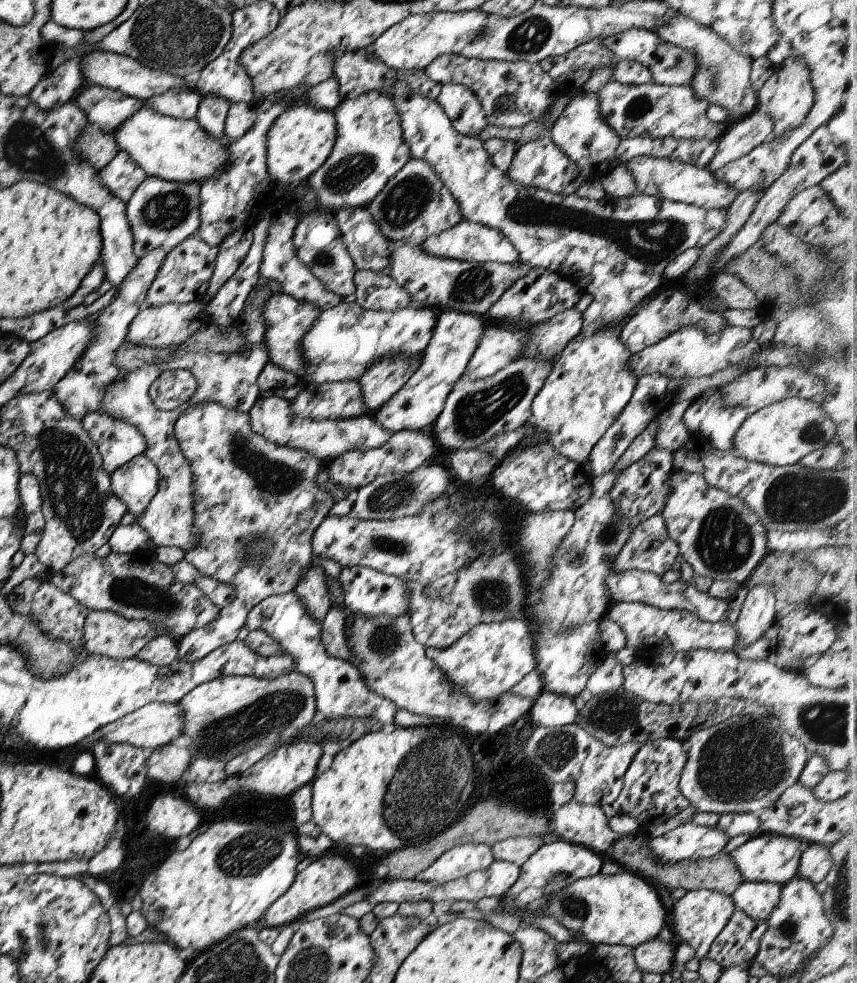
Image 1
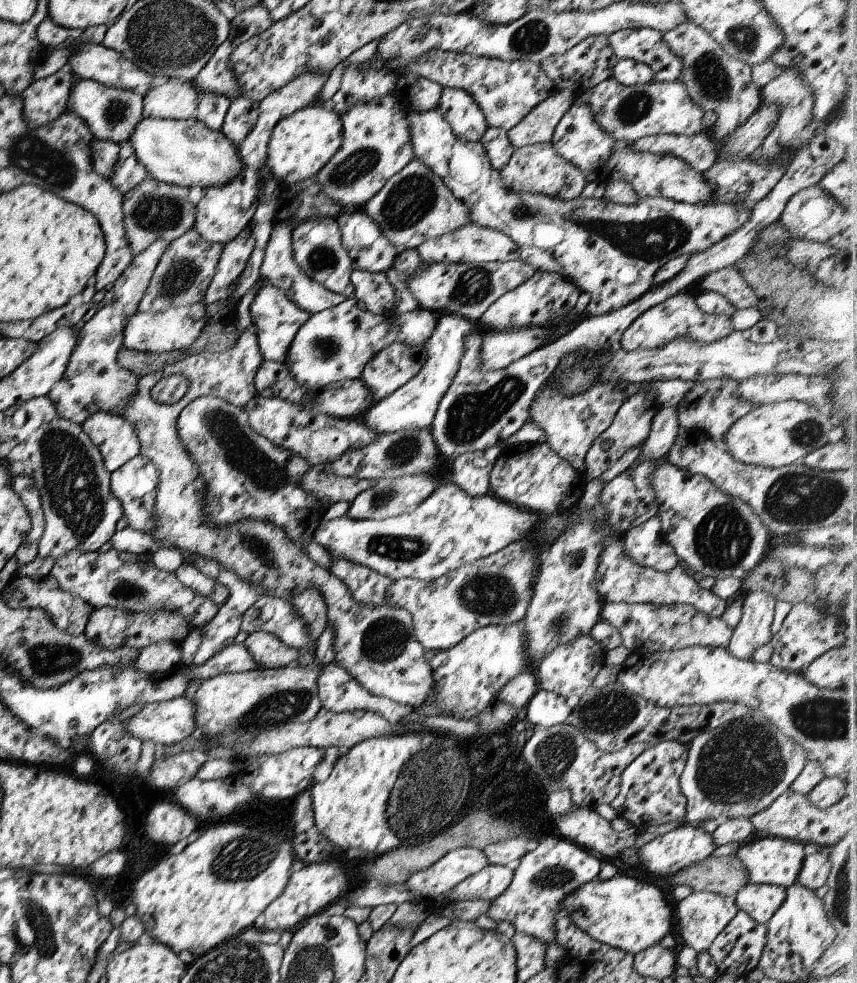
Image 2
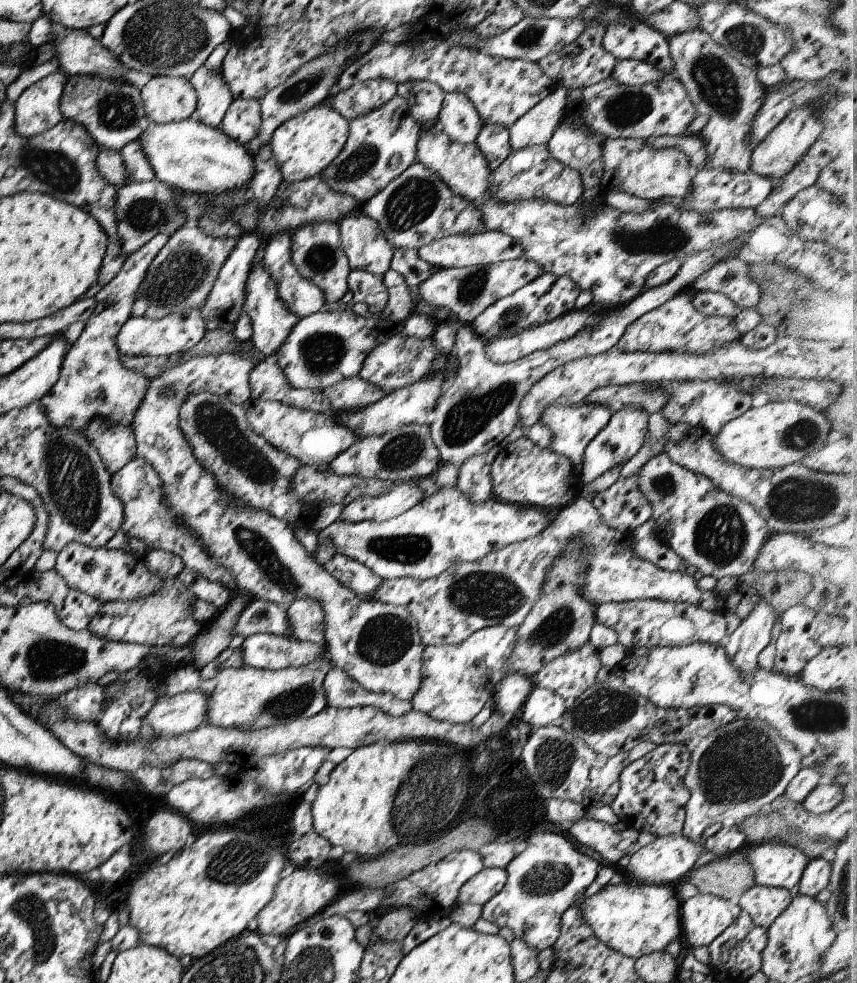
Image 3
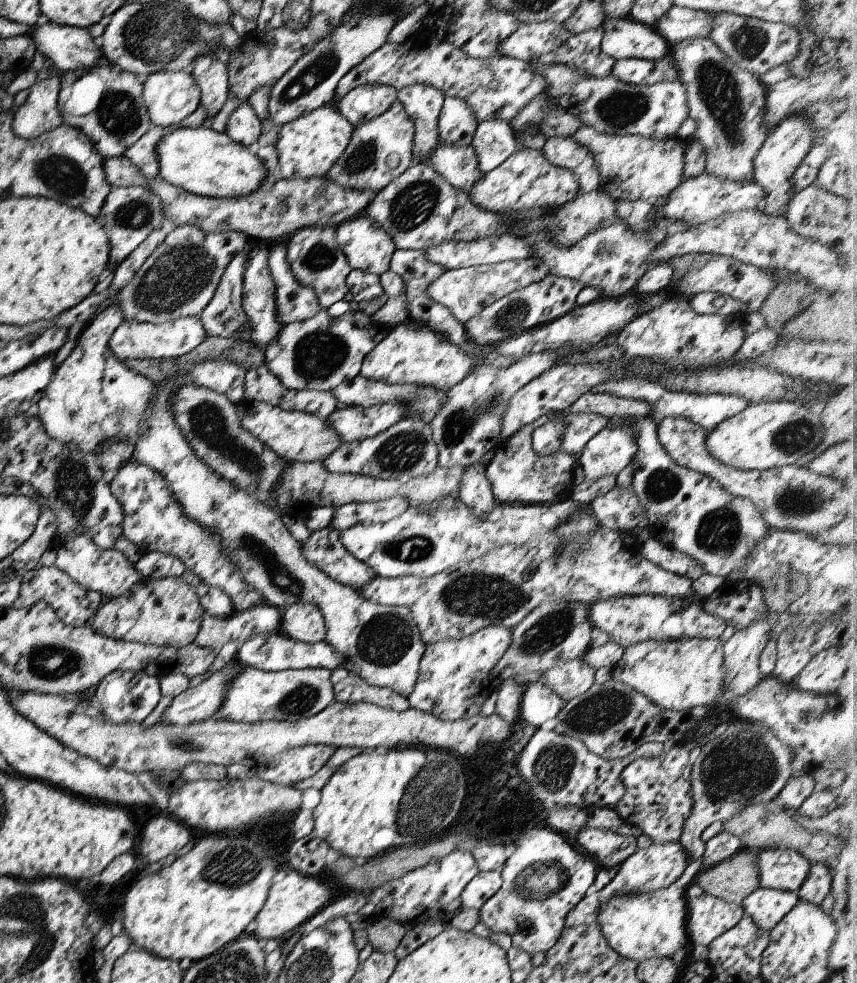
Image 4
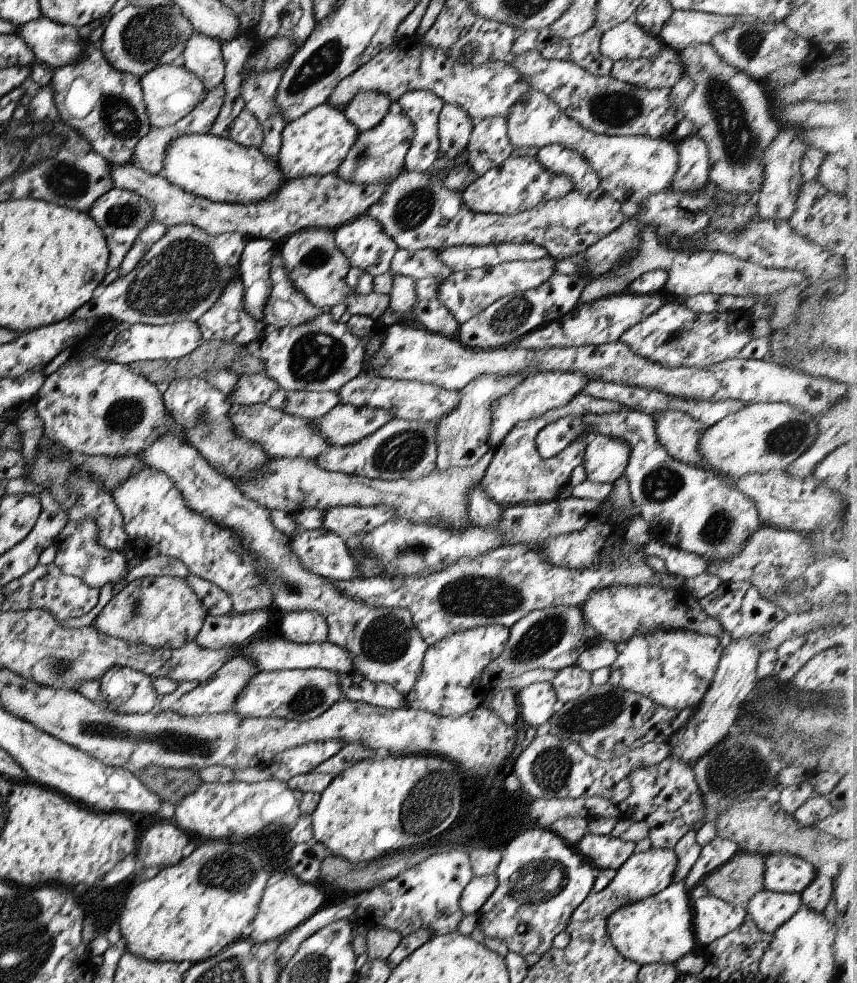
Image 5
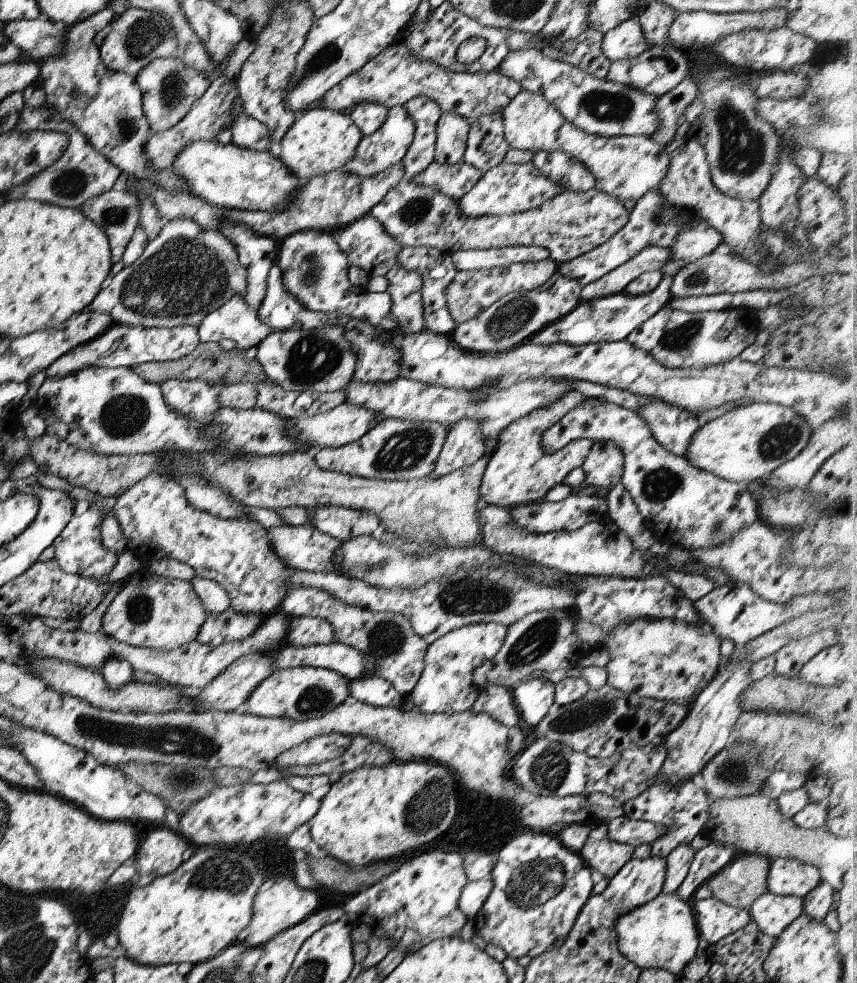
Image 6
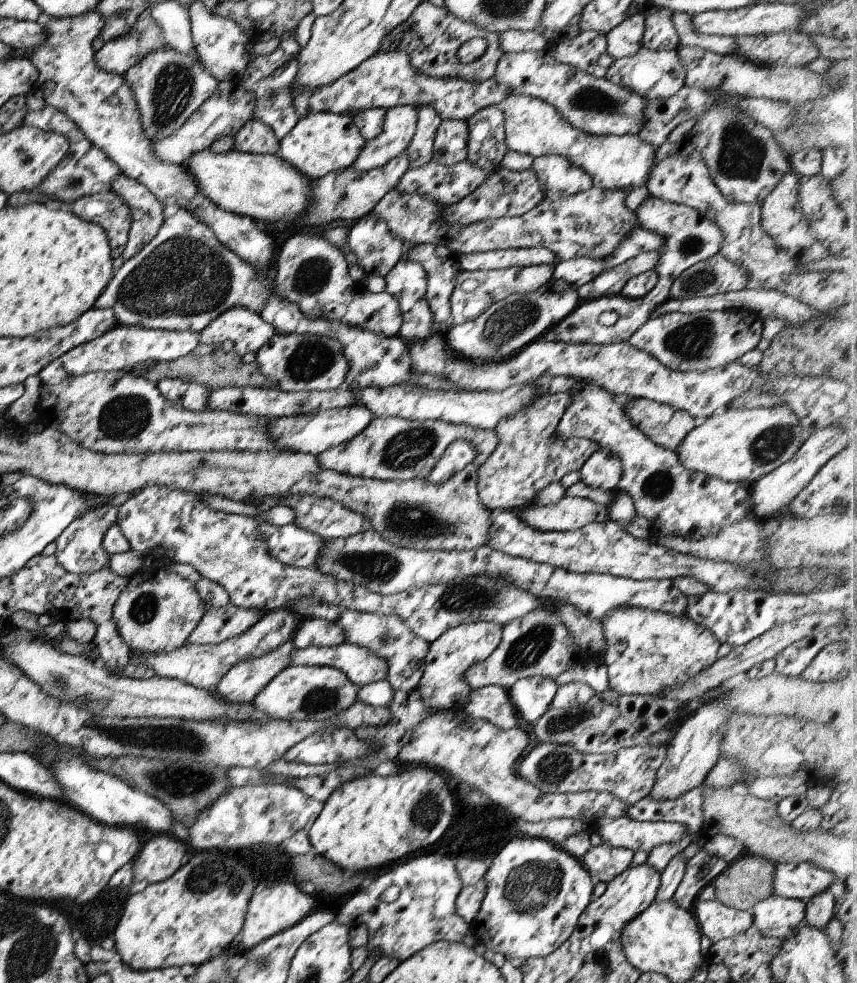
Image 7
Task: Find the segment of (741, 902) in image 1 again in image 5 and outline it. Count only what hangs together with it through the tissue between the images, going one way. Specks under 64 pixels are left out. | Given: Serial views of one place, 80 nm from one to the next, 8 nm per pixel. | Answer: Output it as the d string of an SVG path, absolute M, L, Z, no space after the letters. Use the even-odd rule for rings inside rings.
M763 888L743 907L747 918L751 919L760 931L773 934L799 910L801 904L800 894L776 893Z

